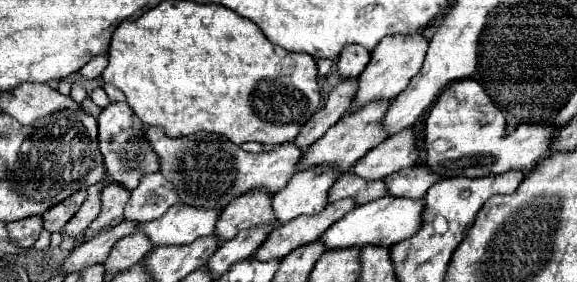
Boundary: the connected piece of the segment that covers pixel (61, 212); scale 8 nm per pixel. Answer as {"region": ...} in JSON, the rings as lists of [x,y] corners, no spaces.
{"region":[[[77,191],[73,193],[71,197],[67,197],[67,201],[61,201],[59,205],[51,207],[47,213],[43,213],[43,219],[45,219],[45,229],[55,233],[55,231],[61,231],[65,227],[65,223],[79,211],[79,205],[85,201],[87,197],[87,191]]]}

